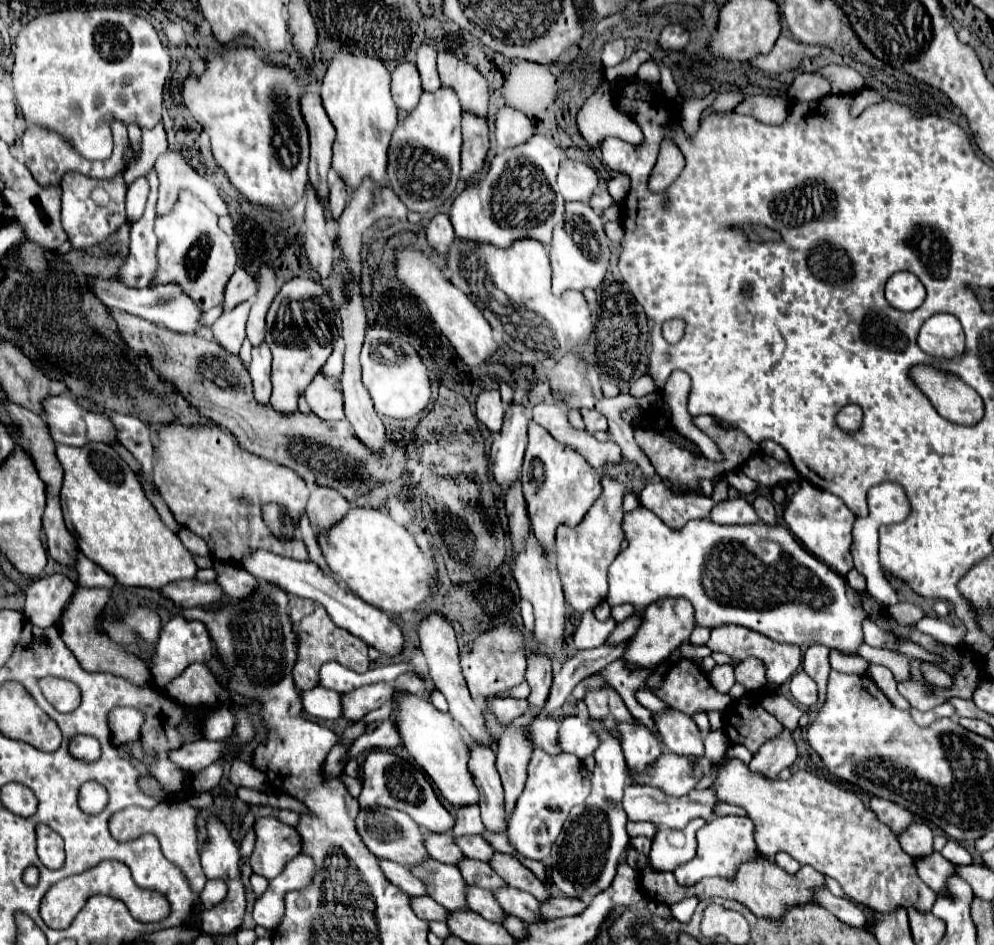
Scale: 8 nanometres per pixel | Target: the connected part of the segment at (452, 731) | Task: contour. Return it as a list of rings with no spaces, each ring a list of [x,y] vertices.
[[[403,694],[399,702],[399,712],[393,714],[397,720],[403,746],[409,750],[409,754],[423,766],[423,770],[429,774],[429,778],[437,784],[439,792],[455,806],[471,806],[479,804],[479,790],[473,782],[473,774],[467,768],[469,762],[469,744],[459,734],[459,728],[455,720],[449,714],[439,712],[431,702],[425,702],[419,696]]]

